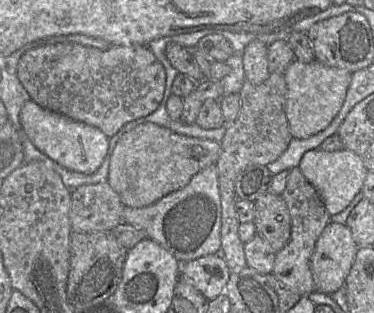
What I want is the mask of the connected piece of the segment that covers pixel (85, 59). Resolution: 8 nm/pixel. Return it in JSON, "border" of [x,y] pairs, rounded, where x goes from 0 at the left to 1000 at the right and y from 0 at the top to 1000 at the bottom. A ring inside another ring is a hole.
{"border":[[[203,137],[104,147],[67,166],[45,211],[45,246],[83,319],[131,355],[246,399],[286,438],[334,396],[409,361],[436,313],[444,230],[393,144],[297,144],[273,160]]]}

